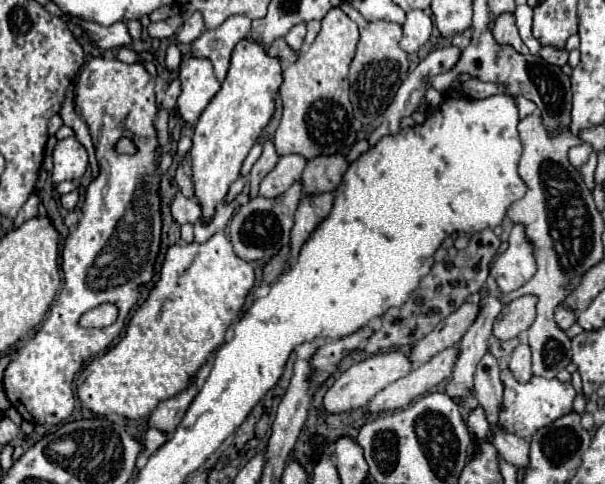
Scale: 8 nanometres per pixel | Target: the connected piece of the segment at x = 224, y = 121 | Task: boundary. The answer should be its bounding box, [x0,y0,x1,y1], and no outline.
[192,38,280,220]

